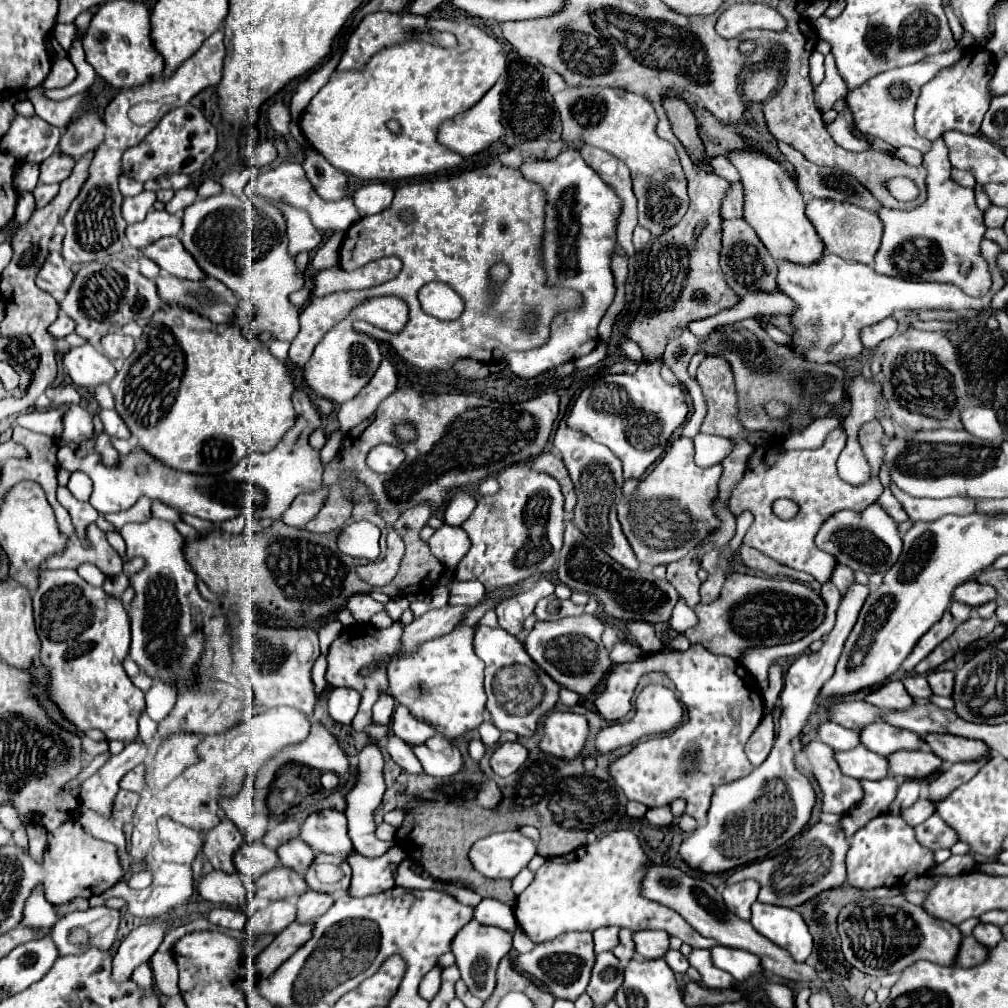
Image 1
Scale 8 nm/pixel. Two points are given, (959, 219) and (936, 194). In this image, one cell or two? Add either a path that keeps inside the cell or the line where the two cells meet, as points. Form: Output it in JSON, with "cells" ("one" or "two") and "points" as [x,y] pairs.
{"cells":"one","points":[[953,202]]}

